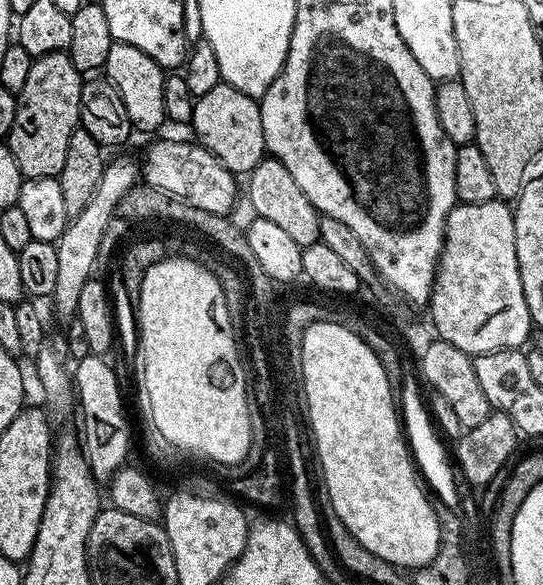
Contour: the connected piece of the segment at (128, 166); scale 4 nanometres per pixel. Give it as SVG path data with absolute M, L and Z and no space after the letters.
M119 159L115 163L108 162L104 166L102 179L89 199L89 205L81 209L79 215L74 216L68 222L67 228L55 244L57 249L57 289L53 296L55 311L63 318L63 321L71 321L76 318L81 301L81 289L96 274L95 262L99 259L99 250L103 247L103 238L107 235L107 226L111 218L116 218L121 197L129 193L129 189L136 186L139 179L139 167L129 159Z

